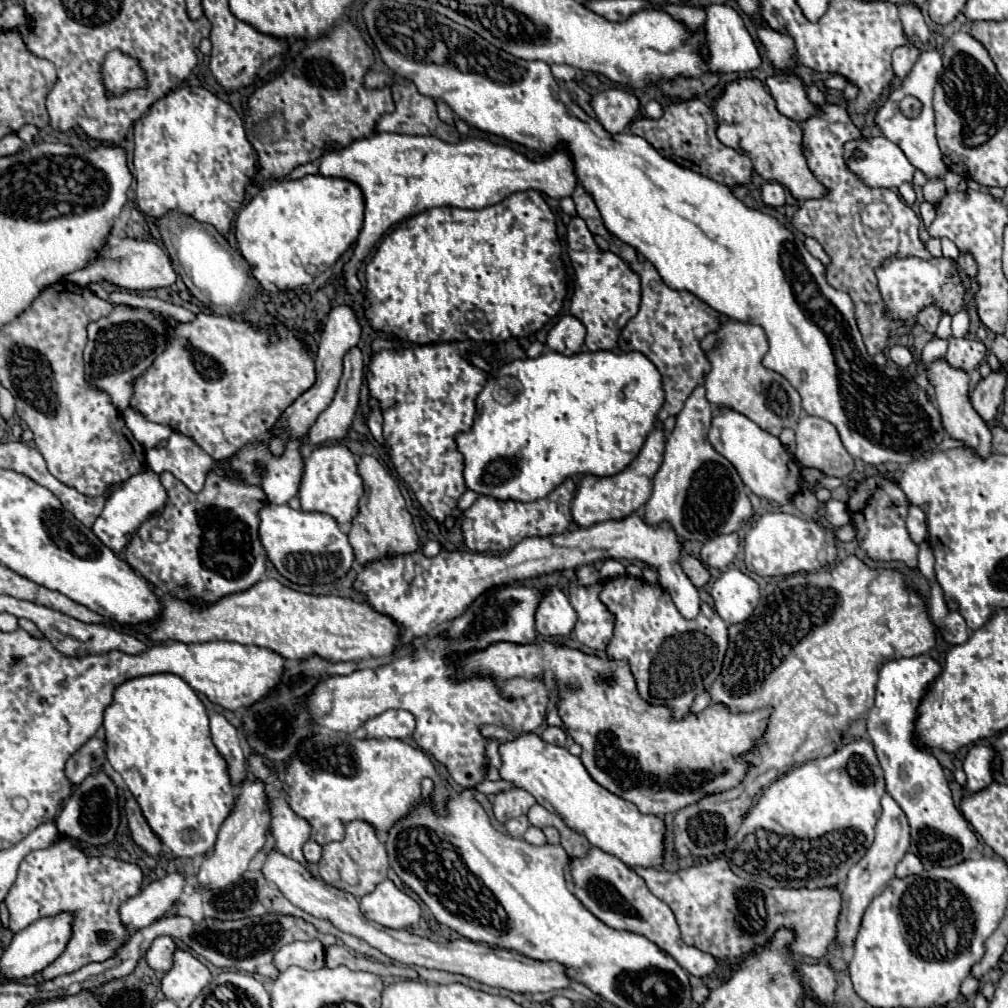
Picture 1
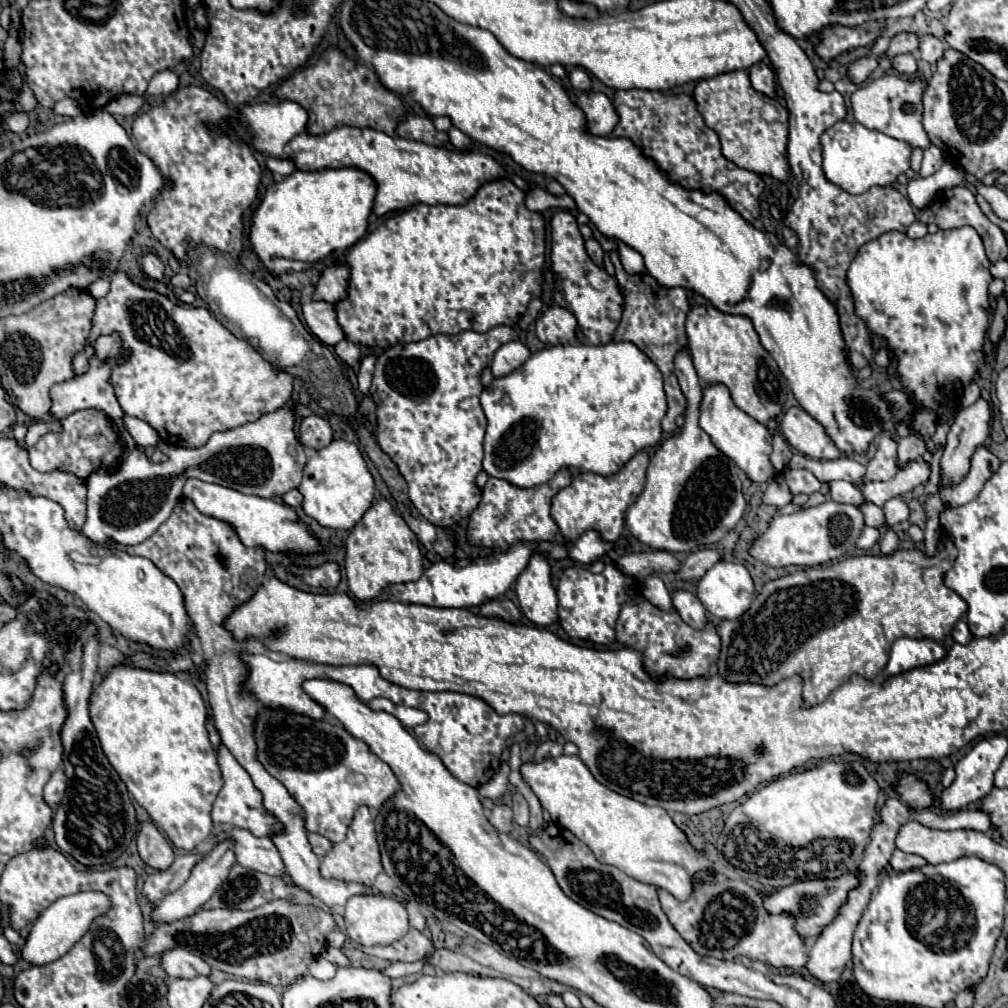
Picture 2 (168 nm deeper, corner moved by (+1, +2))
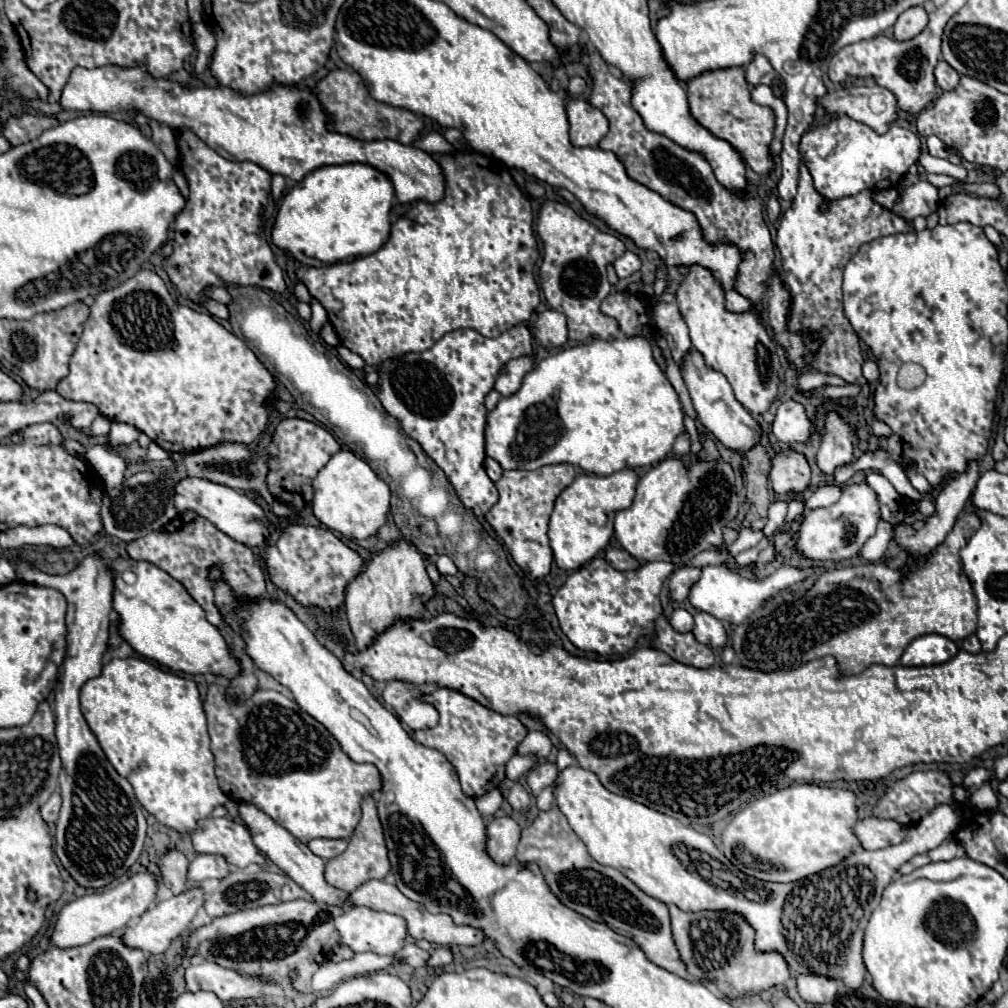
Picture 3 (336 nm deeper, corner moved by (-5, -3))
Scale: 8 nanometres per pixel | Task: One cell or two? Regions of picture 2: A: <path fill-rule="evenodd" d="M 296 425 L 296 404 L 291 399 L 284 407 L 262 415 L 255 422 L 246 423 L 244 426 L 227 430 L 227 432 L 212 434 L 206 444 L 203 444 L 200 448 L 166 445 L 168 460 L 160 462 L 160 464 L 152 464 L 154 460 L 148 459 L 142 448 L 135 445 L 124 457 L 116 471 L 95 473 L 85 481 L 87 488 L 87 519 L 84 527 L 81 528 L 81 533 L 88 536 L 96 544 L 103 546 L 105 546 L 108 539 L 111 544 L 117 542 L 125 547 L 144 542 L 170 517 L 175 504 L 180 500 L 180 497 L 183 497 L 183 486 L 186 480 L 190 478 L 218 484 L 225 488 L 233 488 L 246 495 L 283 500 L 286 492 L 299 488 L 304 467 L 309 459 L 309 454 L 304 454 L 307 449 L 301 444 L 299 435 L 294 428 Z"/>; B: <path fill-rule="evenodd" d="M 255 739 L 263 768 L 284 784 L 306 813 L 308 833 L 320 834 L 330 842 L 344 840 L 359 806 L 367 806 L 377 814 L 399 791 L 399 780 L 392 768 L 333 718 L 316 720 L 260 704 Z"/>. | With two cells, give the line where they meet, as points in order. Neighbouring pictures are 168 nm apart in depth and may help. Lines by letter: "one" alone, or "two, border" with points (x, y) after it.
A: one
B: one

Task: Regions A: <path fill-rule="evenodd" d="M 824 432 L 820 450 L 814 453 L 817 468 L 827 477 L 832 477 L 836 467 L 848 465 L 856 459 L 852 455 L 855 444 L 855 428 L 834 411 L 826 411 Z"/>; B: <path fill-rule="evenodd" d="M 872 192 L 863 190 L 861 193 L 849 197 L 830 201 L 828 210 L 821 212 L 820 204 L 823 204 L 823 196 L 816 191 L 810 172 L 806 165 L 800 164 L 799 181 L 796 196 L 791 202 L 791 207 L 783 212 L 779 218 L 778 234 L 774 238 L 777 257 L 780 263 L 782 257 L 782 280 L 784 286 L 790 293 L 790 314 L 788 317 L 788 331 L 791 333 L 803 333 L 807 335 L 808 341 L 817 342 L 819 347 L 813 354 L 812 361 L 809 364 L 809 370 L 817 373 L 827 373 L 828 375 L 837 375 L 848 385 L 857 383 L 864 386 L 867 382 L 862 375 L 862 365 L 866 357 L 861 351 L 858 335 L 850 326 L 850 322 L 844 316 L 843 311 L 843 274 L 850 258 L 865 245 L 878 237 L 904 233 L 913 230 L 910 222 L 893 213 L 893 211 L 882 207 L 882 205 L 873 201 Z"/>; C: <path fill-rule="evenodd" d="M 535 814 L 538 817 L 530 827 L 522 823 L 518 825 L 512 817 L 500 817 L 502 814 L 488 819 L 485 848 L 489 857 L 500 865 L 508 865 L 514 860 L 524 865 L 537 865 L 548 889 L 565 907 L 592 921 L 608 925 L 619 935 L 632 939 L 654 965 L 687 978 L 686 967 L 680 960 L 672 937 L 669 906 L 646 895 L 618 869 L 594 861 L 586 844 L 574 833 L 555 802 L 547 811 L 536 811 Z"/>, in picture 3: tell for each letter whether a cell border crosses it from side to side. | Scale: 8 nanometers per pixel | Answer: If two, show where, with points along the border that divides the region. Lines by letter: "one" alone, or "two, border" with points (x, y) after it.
A: one
B: one
C: two, border (522, 825), (515, 850), (515, 859)

